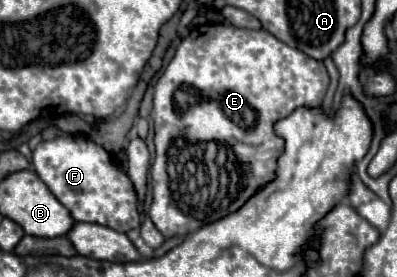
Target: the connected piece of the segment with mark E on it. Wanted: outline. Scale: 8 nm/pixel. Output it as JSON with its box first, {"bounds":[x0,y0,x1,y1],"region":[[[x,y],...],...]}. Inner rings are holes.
{"bounds":[150,25,330,239],"region":[[[200,25],[196,27],[188,37],[182,39],[182,43],[176,49],[174,59],[170,61],[170,65],[166,67],[166,71],[162,73],[162,77],[158,79],[156,87],[154,87],[154,109],[152,109],[152,117],[154,117],[154,145],[156,145],[156,157],[154,157],[154,165],[152,165],[152,187],[154,187],[154,201],[150,207],[150,217],[154,221],[154,225],[158,227],[158,231],[170,239],[174,235],[186,235],[186,233],[194,233],[196,229],[214,223],[234,211],[238,211],[260,187],[264,187],[268,181],[272,181],[272,177],[276,177],[276,161],[280,157],[280,153],[284,153],[284,139],[280,139],[274,131],[274,123],[288,117],[294,109],[298,107],[320,107],[322,99],[326,95],[330,83],[330,75],[324,67],[322,61],[316,61],[312,57],[308,57],[306,53],[300,53],[298,49],[292,49],[288,45],[284,45],[280,39],[272,37],[272,33],[264,31],[264,29],[236,29],[234,25]],[[220,145],[228,147],[228,151],[232,151],[236,155],[236,161],[226,157],[226,161],[220,161]]]}

